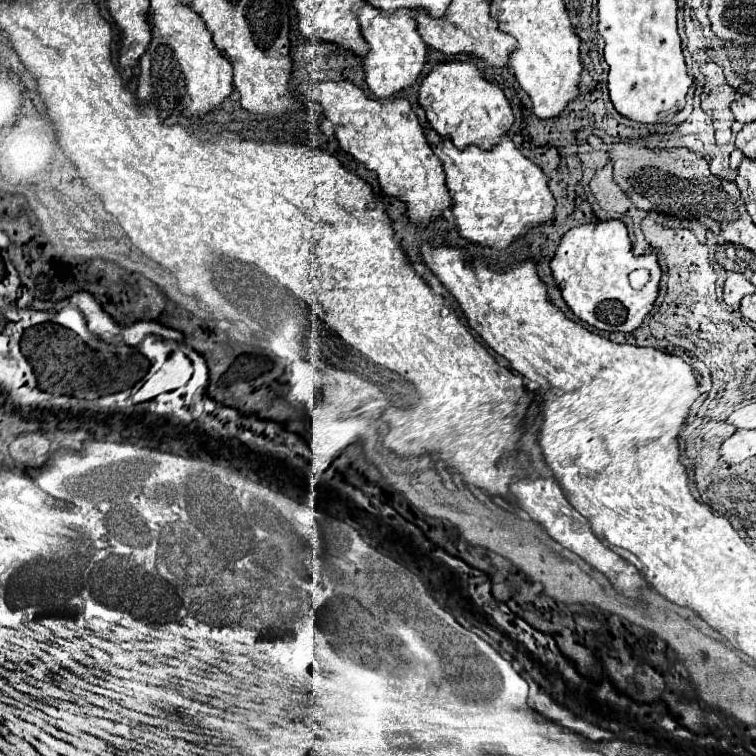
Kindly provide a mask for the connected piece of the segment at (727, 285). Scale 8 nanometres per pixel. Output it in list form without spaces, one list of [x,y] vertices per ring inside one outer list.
[[[730,272],[724,282],[724,302],[732,308],[738,308],[740,300],[748,294],[754,294],[754,286],[748,282],[748,278],[744,274]]]

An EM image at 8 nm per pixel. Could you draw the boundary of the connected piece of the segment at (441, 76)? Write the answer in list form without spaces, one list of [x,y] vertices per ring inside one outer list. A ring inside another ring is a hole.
[[[472,60],[436,62],[424,76],[418,88],[418,102],[426,112],[428,124],[442,136],[450,138],[456,148],[478,144],[480,148],[494,146],[514,122],[510,104],[500,86],[488,82],[482,70]]]

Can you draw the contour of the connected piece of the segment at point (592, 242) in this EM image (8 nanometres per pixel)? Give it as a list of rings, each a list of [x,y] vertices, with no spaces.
[[[620,220],[588,222],[570,228],[560,238],[550,268],[568,308],[582,322],[606,332],[636,330],[654,306],[662,276],[654,254],[632,256],[628,230]]]

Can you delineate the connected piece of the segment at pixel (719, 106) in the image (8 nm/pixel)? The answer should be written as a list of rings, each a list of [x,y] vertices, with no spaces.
[[[706,62],[702,66],[702,74],[706,76],[704,92],[702,92],[702,110],[712,118],[716,130],[716,146],[726,146],[732,142],[732,124],[734,114],[730,104],[734,102],[736,90],[726,82],[724,72],[718,64]]]

